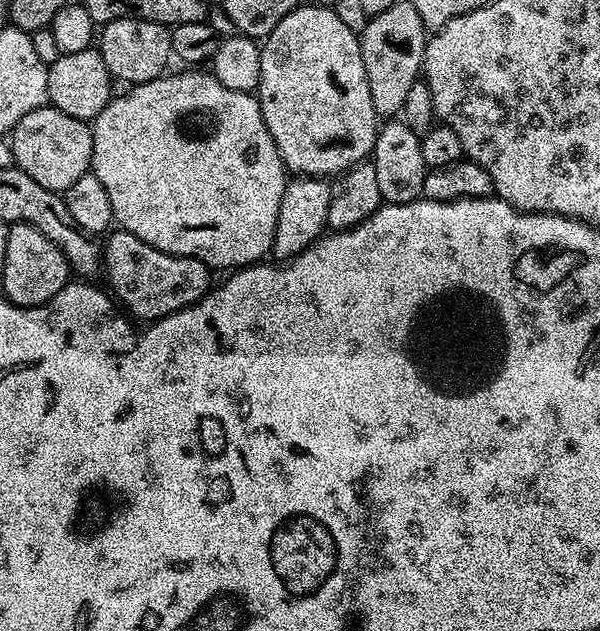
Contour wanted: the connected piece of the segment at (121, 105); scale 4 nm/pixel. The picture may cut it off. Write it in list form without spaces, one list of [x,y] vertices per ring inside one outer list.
[[[182,71],[163,75],[146,81],[142,85],[127,88],[127,93],[111,96],[109,103],[98,113],[92,122],[92,159],[90,169],[104,183],[104,191],[108,191],[108,200],[112,202],[112,215],[121,228],[127,229],[136,239],[144,239],[152,247],[165,253],[181,257],[195,257],[211,270],[226,269],[237,271],[247,265],[263,260],[265,253],[274,248],[276,235],[276,215],[280,215],[280,199],[284,195],[284,187],[288,180],[288,170],[283,165],[276,151],[276,143],[272,135],[268,135],[268,127],[264,123],[264,115],[260,111],[260,103],[254,93],[232,91],[232,87],[224,87],[224,83],[216,80],[213,72]]]

